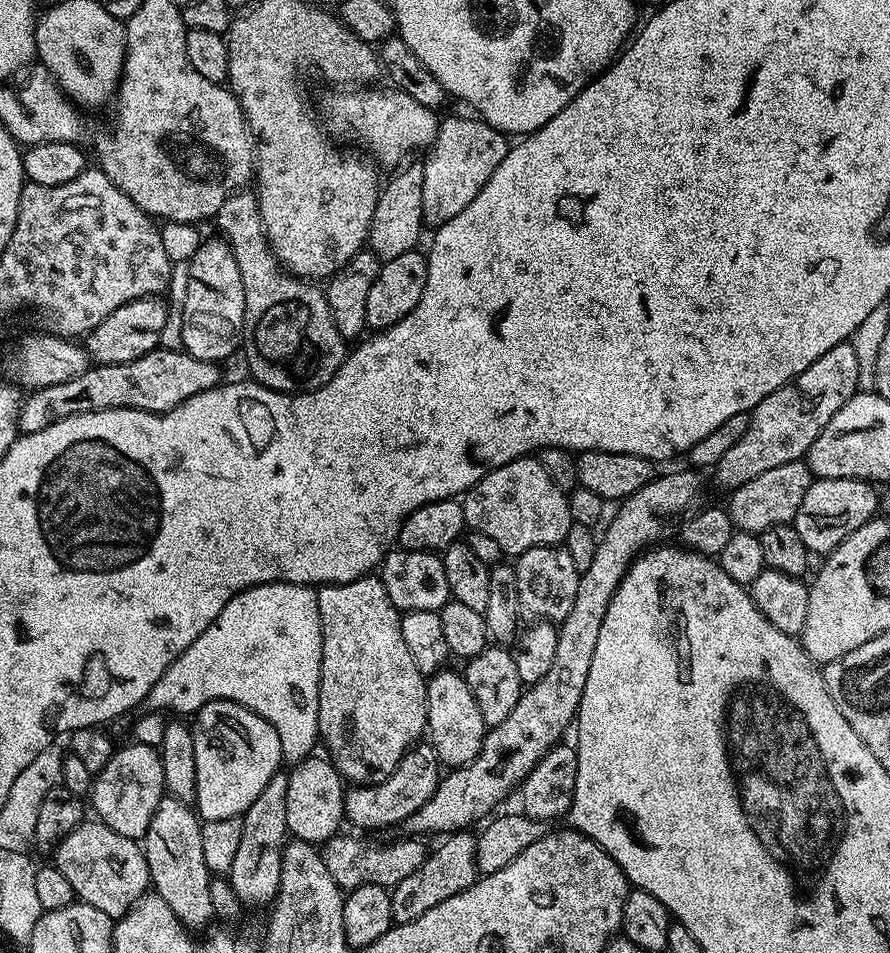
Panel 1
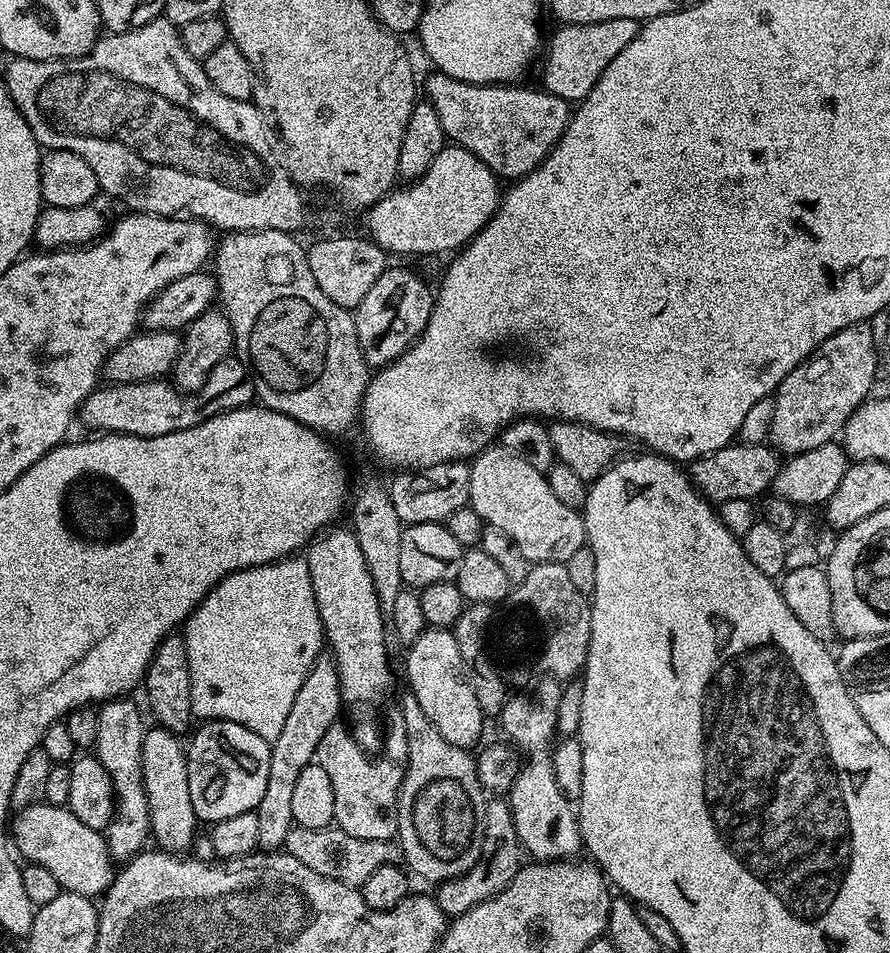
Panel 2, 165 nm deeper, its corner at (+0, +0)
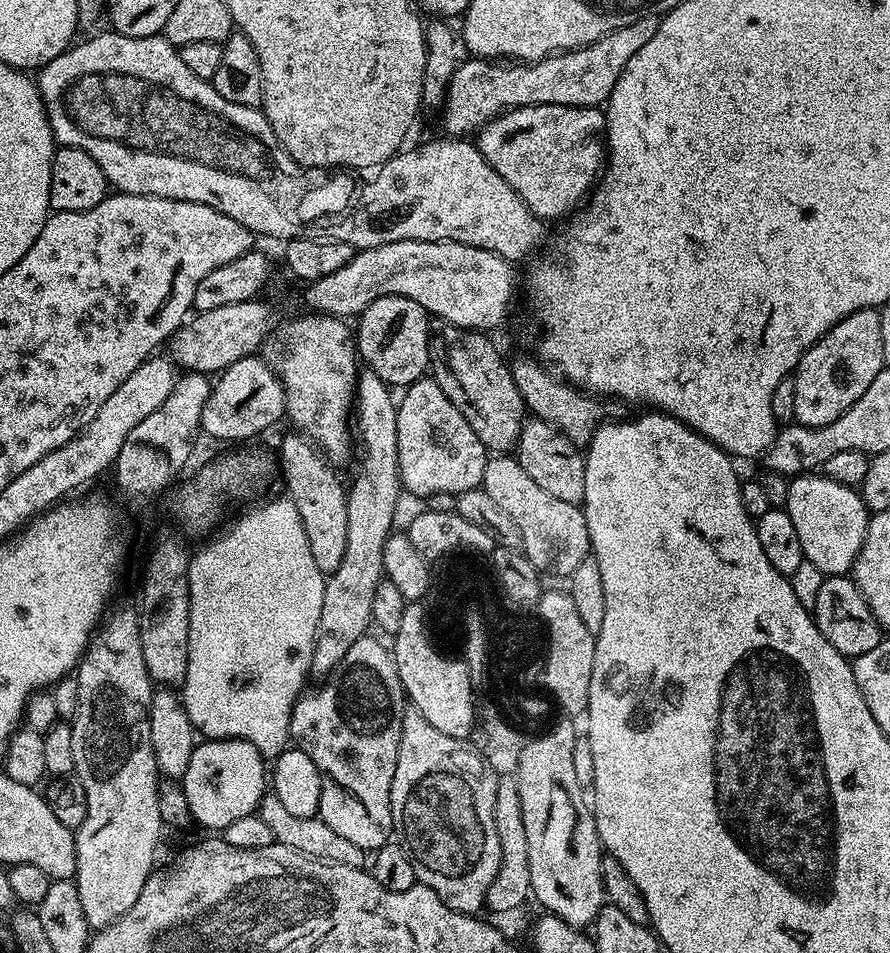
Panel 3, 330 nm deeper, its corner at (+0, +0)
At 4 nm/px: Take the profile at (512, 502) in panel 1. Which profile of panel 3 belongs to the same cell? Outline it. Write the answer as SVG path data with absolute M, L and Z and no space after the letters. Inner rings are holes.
M512 454L489 455L484 471L483 488L490 499L506 514L510 514L514 526L518 526L518 534L522 534L522 551L530 558L530 562L542 574L553 572L556 576L567 578L572 571L590 554L592 543L586 526L584 509L579 504L561 502L554 498L542 486L534 483L530 474L522 470L522 466Z

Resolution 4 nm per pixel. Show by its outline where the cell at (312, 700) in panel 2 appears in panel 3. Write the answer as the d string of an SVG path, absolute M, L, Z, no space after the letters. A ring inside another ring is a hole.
M364 370L357 375L354 393L354 440L358 445L355 453L356 477L347 485L348 505L346 506L346 552L342 554L342 562L324 581L322 594L322 614L318 618L318 630L314 638L311 671L327 677L346 658L346 650L354 646L373 627L372 603L374 590L378 590L384 576L384 544L393 531L392 519L396 516L396 503L402 497L400 471L398 470L398 426L396 425L397 401L392 400L393 393L389 385L378 378L378 374Z

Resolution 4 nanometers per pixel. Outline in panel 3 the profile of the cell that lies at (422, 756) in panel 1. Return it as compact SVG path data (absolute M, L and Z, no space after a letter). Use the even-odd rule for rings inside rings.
M365 634L350 646L350 650L346 650L346 658L338 662L336 669L328 673L321 684L324 684L321 688L305 691L296 701L288 734L293 745L310 754L310 762L318 766L324 778L319 819L324 820L334 834L347 838L354 842L354 846L372 854L394 836L390 786L394 782L394 766L398 762L398 742L402 738L402 718L406 707L402 678L398 678L398 666L391 651Z

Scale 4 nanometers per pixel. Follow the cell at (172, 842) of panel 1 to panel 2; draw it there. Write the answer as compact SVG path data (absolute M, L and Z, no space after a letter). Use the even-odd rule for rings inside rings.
M159 726L149 727L144 733L140 755L140 773L150 810L150 836L160 843L157 845L163 851L173 854L187 853L198 835L188 777L188 754L185 745L180 745L180 740L181 737L175 732L168 732Z

